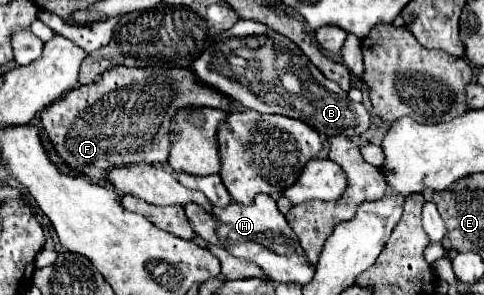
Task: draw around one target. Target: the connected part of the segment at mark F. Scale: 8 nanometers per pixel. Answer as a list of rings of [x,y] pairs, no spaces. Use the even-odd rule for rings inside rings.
[[[113,67],[99,75],[93,85],[81,85],[71,89],[63,99],[51,103],[47,109],[41,111],[41,125],[47,131],[49,139],[53,141],[61,159],[85,173],[95,181],[105,181],[105,171],[123,163],[165,163],[169,157],[171,135],[169,125],[175,113],[183,107],[215,107],[221,111],[235,111],[239,109],[237,101],[231,101],[221,91],[207,87],[193,75],[189,69],[181,67],[143,67],[143,69],[129,69],[129,67]]]

